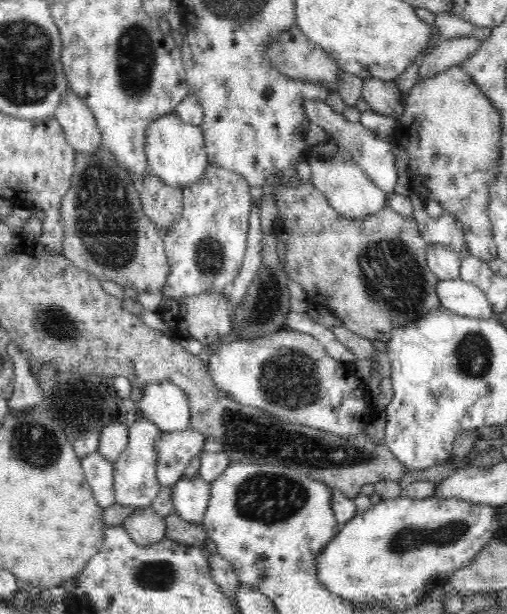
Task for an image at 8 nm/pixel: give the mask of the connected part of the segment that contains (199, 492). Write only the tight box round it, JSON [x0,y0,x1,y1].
[173,475,211,524]

